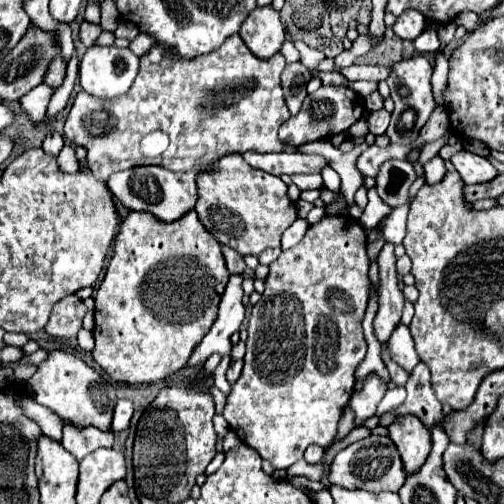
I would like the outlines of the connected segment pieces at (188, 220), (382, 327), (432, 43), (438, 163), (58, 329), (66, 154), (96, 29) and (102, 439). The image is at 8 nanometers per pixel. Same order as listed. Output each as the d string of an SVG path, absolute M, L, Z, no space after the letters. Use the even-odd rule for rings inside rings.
M193 210L171 224L161 224L147 212L129 212L95 296L93 360L123 384L151 384L173 376L215 322L227 280L221 246Z
M385 244L377 256L379 264L379 310L375 316L374 334L376 338L388 340L393 332L393 328L399 324L401 314L403 314L403 294L397 286L397 270L395 270L395 254L393 254L393 244Z
M425 30L423 36L415 38L413 44L415 44L415 50L421 52L421 54L425 54L425 52L435 54L441 48L441 42L439 42L439 36L437 36L435 30Z
M435 156L433 160L429 160L425 166L425 180L427 184L437 184L439 180L443 180L443 176L447 174L447 168L445 168L445 162L441 156Z
M67 296L53 306L51 318L45 326L45 332L53 340L69 340L75 338L77 332L83 328L83 316L87 314L87 306L77 296Z
M65 144L63 146L63 150L57 156L57 162L59 162L63 172L69 172L69 174L77 174L79 172L79 162L77 162L75 146L73 144Z
M83 22L81 28L79 28L79 38L81 38L81 42L83 42L87 48L97 40L99 34L101 34L101 26L97 26L97 24Z
M63 426L63 448L69 450L77 460L85 458L97 448L111 448L113 432L101 432L97 428L77 430L73 426Z

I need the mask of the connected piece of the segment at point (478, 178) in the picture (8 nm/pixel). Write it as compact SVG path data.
M459 150L457 154L453 154L451 162L455 170L461 174L461 178L465 180L465 184L481 184L497 176L495 166L487 158L477 156L469 150Z

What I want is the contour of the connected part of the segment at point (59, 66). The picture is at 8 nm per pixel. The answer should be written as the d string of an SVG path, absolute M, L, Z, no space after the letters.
M57 54L53 58L53 62L49 64L49 70L47 70L47 76L43 82L53 86L53 88L59 88L63 84L63 78L65 78L65 62L63 62L61 54Z

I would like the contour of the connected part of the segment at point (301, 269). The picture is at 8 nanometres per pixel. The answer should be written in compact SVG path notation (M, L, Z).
M325 216L319 224L309 226L305 238L285 250L271 266L271 272L265 280L265 292L261 296L261 300L253 306L251 310L251 318L249 318L249 338L247 338L247 354L245 354L245 366L243 372L239 376L239 380L231 386L231 394L227 396L227 404L223 410L223 416L229 423L229 428L239 436L241 442L245 442L247 446L255 448L263 460L271 462L273 468L289 468L291 464L295 464L297 460L303 458L303 452L309 444L319 444L319 446L329 446L333 444L335 436L337 436L337 422L339 416L345 408L345 404L349 402L351 394L353 394L353 386L355 386L355 370L357 366L363 362L365 354L367 354L367 342L363 338L363 330L361 330L361 322L367 310L367 302L369 302L369 256L367 256L367 236L365 230L349 216Z

